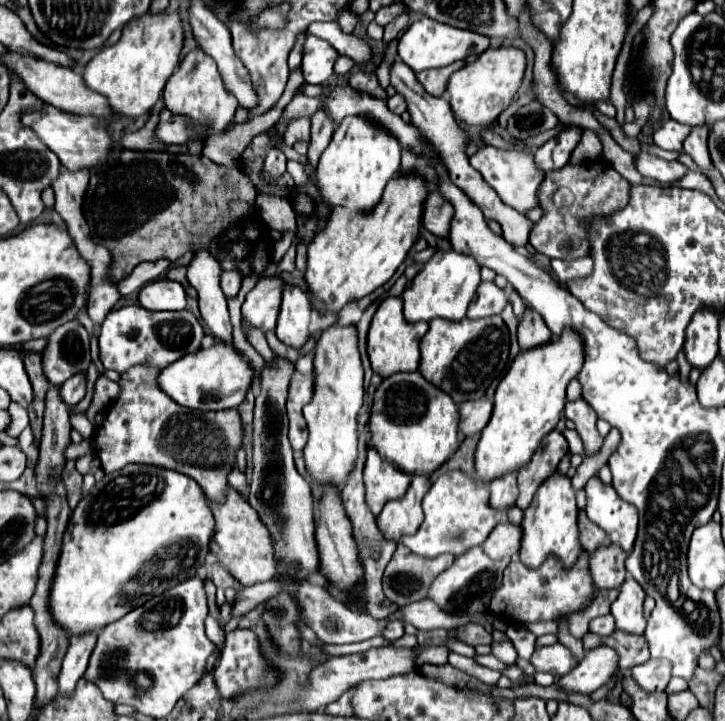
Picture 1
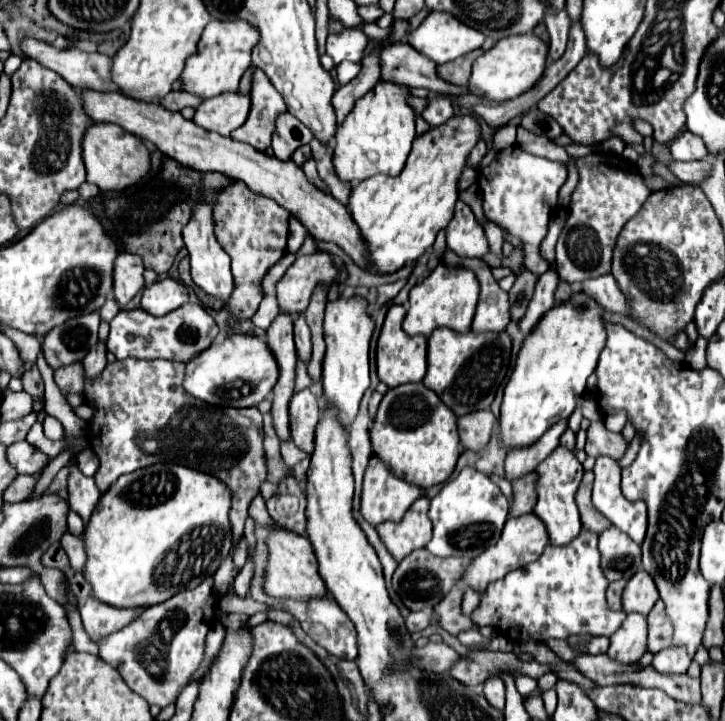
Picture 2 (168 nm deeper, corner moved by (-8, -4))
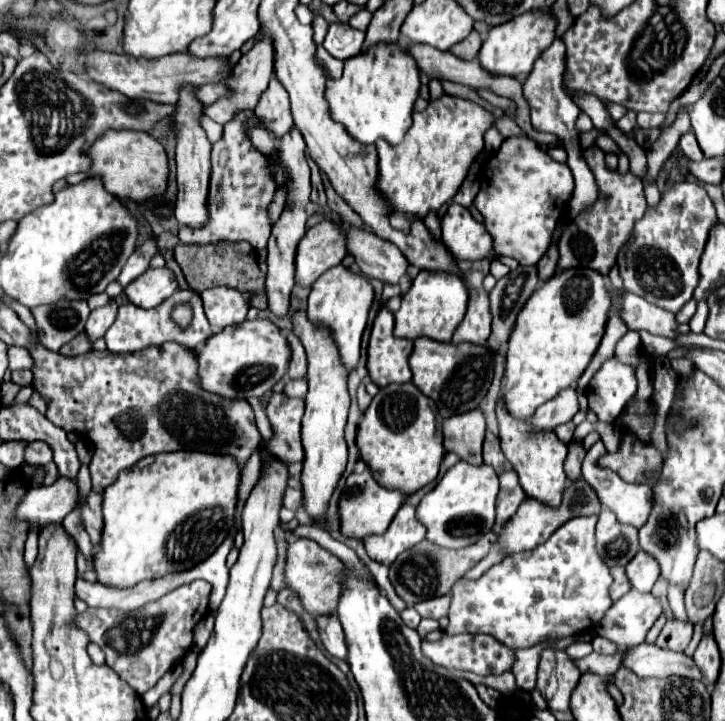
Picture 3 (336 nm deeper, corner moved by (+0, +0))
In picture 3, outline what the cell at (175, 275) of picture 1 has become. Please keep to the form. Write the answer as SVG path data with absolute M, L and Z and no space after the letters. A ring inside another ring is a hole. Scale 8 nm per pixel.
M178 242L174 248L174 258L178 262L178 266L182 268L188 286L194 292L204 292L208 288L214 286L228 286L240 292L250 292L250 306L264 310L266 304L266 294L264 294L264 274L258 268L256 262L256 250L252 250L252 246L248 246L246 242L238 242L238 244L182 244Z

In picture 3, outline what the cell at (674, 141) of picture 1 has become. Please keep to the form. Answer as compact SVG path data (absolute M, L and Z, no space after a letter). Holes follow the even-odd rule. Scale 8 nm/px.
M686 132L686 134L680 138L678 148L682 150L682 154L684 154L688 160L702 160L702 158L704 158L704 154L702 154L702 150L700 150L700 146L698 146L698 142L696 142L696 138L694 138L692 132Z

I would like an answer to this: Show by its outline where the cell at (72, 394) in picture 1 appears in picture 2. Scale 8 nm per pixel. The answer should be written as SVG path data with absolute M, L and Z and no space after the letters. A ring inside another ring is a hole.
M98 340L98 344L92 346L92 350L84 358L86 378L96 378L96 374L100 374L100 370L104 370L104 366L106 366L106 344Z

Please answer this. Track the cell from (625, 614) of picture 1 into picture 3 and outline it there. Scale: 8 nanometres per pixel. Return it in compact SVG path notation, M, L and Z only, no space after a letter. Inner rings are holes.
M640 550L636 554L636 558L632 558L632 562L628 562L626 576L628 576L628 580L630 580L634 590L650 592L654 582L660 576L660 568L658 568L658 562L650 554L644 554Z

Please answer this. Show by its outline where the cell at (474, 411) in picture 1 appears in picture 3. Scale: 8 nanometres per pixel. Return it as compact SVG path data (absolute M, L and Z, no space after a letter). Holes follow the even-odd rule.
M480 408L444 420L442 428L446 452L456 452L468 464L482 464L482 442L486 422Z

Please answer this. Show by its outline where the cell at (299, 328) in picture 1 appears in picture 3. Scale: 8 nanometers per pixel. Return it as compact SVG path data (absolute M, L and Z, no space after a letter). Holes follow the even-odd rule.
M294 332L288 334L288 344L290 344L290 350L292 350L288 376L290 378L302 378L302 376L306 376L306 352L304 352L304 346L302 346L302 342L298 340L298 336Z

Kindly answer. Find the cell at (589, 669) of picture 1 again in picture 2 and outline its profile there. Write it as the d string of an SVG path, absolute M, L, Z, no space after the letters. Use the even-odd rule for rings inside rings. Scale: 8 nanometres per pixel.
M628 614L622 626L610 636L608 656L620 662L638 662L646 652L648 622L642 614Z

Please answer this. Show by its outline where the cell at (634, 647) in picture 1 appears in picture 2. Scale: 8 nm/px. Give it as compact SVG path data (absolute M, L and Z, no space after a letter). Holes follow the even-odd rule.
M658 600L652 612L648 614L648 650L654 654L660 652L664 646L672 642L672 634L674 634L674 626L666 616L664 602Z

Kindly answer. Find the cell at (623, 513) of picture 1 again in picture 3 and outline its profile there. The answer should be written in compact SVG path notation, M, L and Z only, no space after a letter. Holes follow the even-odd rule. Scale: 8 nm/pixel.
M598 440L588 450L588 454L584 458L584 464L582 464L582 476L584 476L584 480L592 486L592 490L600 498L600 504L616 514L618 522L624 522L624 524L640 528L646 522L646 518L650 514L650 508L652 508L652 488L648 484L628 484L616 472L608 470L608 468L602 468L598 464L598 460L600 460L602 454L606 454L606 448L604 448L602 440Z

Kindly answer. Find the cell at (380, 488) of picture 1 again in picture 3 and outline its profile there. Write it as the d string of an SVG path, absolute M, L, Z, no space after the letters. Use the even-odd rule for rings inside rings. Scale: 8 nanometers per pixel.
M358 460L356 470L348 476L346 488L340 498L340 518L342 518L342 534L350 538L366 538L370 534L384 534L386 528L390 526L394 514L404 502L404 494L400 490L386 488L378 484L368 470L368 466Z

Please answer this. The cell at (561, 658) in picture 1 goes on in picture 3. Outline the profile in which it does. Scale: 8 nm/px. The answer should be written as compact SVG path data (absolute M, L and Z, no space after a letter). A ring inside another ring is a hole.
M646 642L622 652L622 668L632 670L640 678L668 678L668 676L692 680L700 678L700 672L694 666L692 658L656 648L654 644Z

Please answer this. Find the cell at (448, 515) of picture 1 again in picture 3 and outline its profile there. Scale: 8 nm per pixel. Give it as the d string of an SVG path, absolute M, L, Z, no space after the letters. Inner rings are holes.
M464 460L454 464L444 478L428 492L418 508L416 518L428 528L426 538L436 546L448 550L458 550L478 542L484 534L494 528L496 522L496 496L498 496L498 476L492 466L472 466Z

